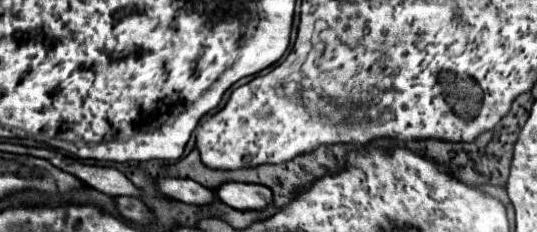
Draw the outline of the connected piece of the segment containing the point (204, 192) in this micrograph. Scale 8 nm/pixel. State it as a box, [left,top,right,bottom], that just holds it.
[159,178,215,206]

